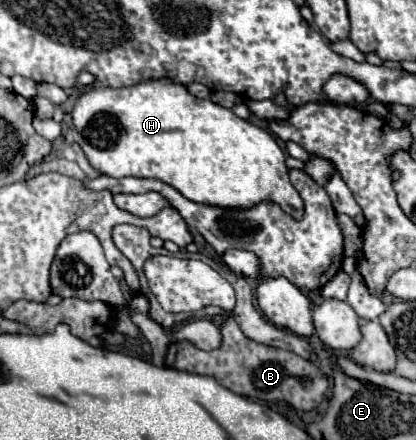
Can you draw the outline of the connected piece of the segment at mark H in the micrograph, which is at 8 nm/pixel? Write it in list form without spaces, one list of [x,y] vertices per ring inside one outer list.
[[[160,77],[160,79],[146,79],[146,81],[140,81],[136,85],[130,85],[130,87],[120,87],[120,89],[112,89],[112,87],[92,87],[88,89],[86,93],[82,93],[76,101],[74,101],[74,109],[72,109],[72,123],[78,131],[78,145],[82,147],[82,151],[86,153],[88,161],[92,167],[96,167],[100,173],[104,175],[110,175],[110,177],[154,177],[154,179],[160,179],[168,185],[172,185],[174,189],[178,189],[186,199],[190,201],[196,201],[196,203],[206,203],[206,205],[218,205],[218,207],[254,207],[258,205],[260,201],[274,201],[278,203],[286,213],[294,215],[294,217],[300,217],[302,215],[302,199],[298,195],[298,191],[292,187],[290,179],[288,179],[288,167],[284,163],[284,151],[278,147],[278,143],[274,141],[274,137],[266,131],[266,129],[260,129],[256,125],[252,125],[250,121],[246,119],[240,119],[236,117],[230,109],[222,107],[222,105],[216,105],[212,101],[206,101],[206,99],[198,99],[194,97],[192,93],[188,93],[188,89],[180,83],[172,83],[172,79],[168,77]]]

